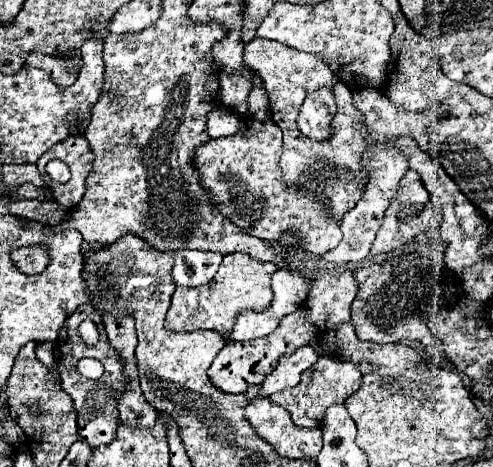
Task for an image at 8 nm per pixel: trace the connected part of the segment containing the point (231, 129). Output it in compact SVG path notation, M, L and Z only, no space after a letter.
M217 108L209 114L207 120L207 134L211 138L221 138L221 136L233 136L239 128L239 118L235 112L229 112L229 108Z

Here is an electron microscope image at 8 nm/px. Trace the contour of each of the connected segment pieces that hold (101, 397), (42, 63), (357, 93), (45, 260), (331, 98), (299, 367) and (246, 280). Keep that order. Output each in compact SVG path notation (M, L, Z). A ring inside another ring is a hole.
M81 304L77 312L73 312L63 330L59 332L59 338L57 338L57 348L59 348L59 366L57 366L57 372L61 376L61 388L73 398L73 404L75 404L75 410L77 410L77 422L79 422L79 440L81 442L87 442L91 448L97 448L101 444L109 444L113 442L113 436L119 428L119 412L117 412L117 400L121 396L121 392L125 392L125 362L121 360L121 356L117 356L117 352L111 348L109 340L107 340L107 334L103 330L103 324L101 324L101 316L99 312L93 308L93 304ZM83 320L93 320L97 326L99 326L99 334L101 334L101 340L97 346L89 348L83 344L83 340L79 338L77 334L77 326L83 322ZM77 356L93 356L97 358L103 366L105 366L105 372L99 380L89 380L89 378L83 378L77 370L75 370L75 362L77 362Z
M33 52L33 54L29 54L27 64L35 66L35 68L43 68L53 78L55 84L65 88L65 86L71 86L77 78L77 72L67 70L69 60L75 60L75 56L65 58L65 56L45 56L43 52Z
M357 88L353 90L353 106L361 112L363 116L363 128L365 128L365 142L367 148L361 154L361 166L369 174L365 192L361 194L361 200L343 216L343 240L341 244L333 250L322 256L327 264L341 266L347 262L361 262L369 256L369 248L375 240L375 234L383 222L383 214L389 206L389 200L397 192L397 184L405 170L409 168L409 162L405 162L405 156L401 156L401 150L393 144L395 136L409 136L417 140L417 146L425 152L429 152L429 134L427 128L437 120L441 120L443 110L435 110L429 114L413 114L413 112L401 112L397 110L387 96L381 90L373 88Z
M43 244L23 246L23 248L15 248L11 252L11 260L25 274L41 274L43 268L47 268L47 264L49 264L49 252Z
M319 88L311 92L305 98L297 118L299 130L311 138L327 138L335 110L335 94L331 88Z
M303 346L297 352L283 356L279 360L277 368L263 380L261 396L265 398L265 396L271 396L271 394L275 394L279 390L295 386L299 382L301 372L311 368L317 362L317 358L319 358L319 354L313 352L311 346Z
M241 252L223 256L219 270L209 284L199 288L181 288L181 286L175 288L171 296L171 308L165 318L165 328L179 332L217 330L227 340L229 332L233 330L233 320L237 318L237 312L247 308L261 312L269 308L269 302L273 298L271 276L275 270L277 268L273 264L263 264Z

